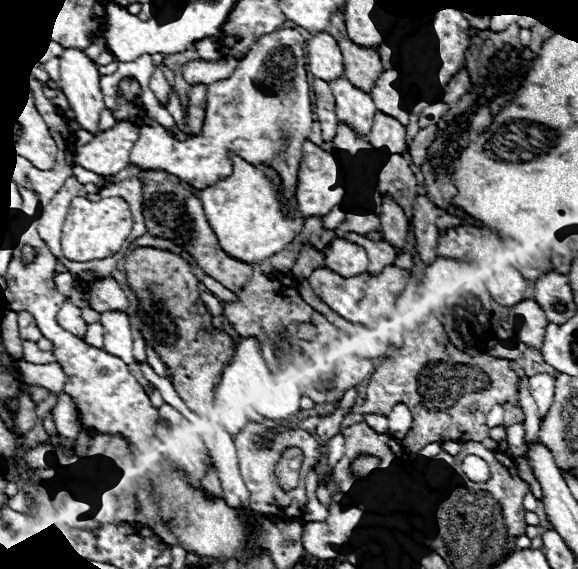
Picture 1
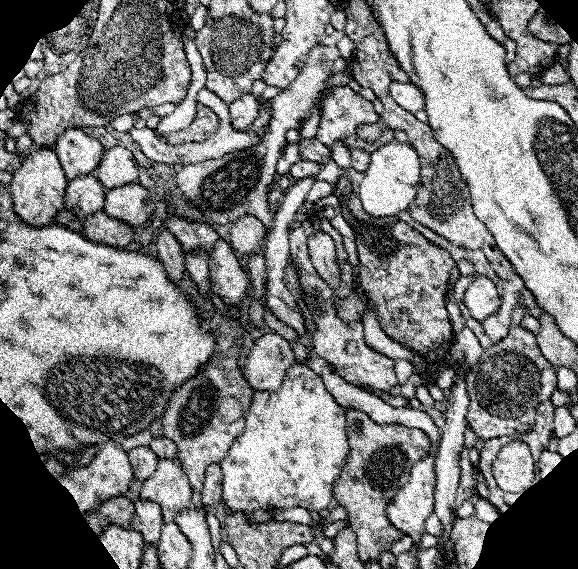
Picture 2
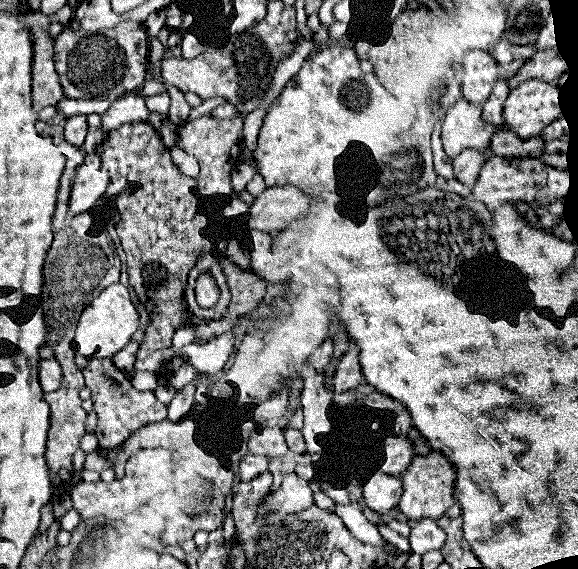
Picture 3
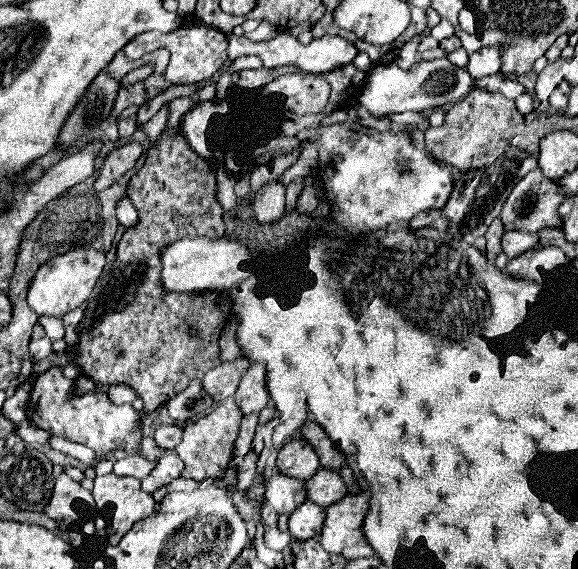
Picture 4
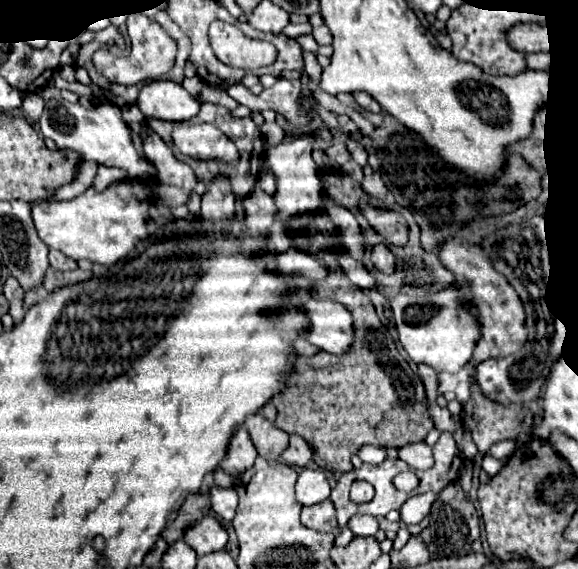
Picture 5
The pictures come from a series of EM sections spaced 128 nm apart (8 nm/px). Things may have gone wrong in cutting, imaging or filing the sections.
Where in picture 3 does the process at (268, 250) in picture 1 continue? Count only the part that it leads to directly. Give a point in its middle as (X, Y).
(333, 116)

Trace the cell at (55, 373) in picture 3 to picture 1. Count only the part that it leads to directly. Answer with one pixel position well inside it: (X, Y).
(322, 541)

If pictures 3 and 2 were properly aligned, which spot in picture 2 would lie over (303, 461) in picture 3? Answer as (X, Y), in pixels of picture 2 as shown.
(157, 139)

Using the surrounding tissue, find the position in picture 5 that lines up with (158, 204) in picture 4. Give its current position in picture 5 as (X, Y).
(334, 256)

